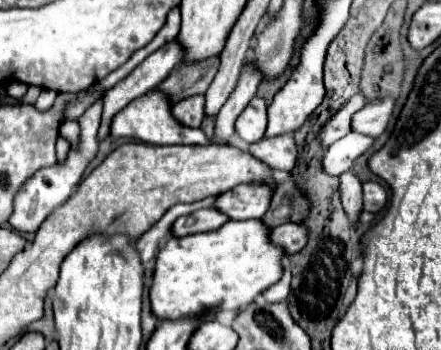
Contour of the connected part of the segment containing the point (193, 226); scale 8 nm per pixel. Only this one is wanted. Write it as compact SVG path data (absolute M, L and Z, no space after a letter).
M214 207L194 211L194 213L178 217L174 221L174 225L172 225L174 237L186 237L186 235L194 235L194 233L204 233L204 231L216 231L226 221L228 221L228 215L224 215L222 211L218 211Z

